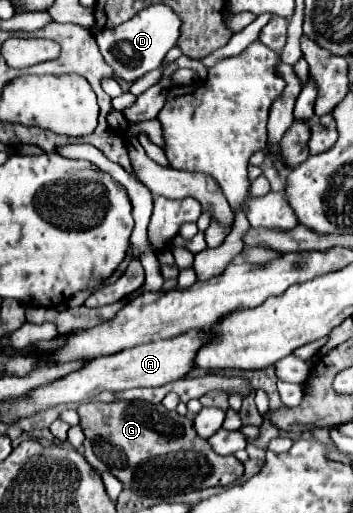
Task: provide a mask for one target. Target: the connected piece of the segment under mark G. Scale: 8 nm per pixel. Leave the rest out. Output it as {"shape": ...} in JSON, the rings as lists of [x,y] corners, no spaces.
{"shape":[[[87,402],[77,408],[79,426],[85,432],[85,452],[83,456],[97,472],[111,472],[119,478],[127,488],[131,488],[139,496],[175,496],[183,492],[203,490],[211,486],[229,486],[243,476],[243,464],[235,456],[219,456],[211,450],[211,444],[193,428],[193,420],[169,412],[163,404],[147,404],[147,402]]]}

